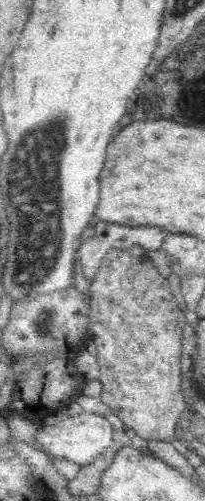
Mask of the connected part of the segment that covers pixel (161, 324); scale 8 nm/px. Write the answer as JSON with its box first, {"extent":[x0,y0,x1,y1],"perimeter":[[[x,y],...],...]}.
{"extent":[88,249,189,440],"perimeter":[[[111,249],[105,255],[101,266],[99,266],[99,272],[97,272],[95,278],[91,280],[90,293],[91,313],[89,313],[90,332],[88,340],[90,340],[98,350],[96,358],[101,368],[100,377],[98,379],[103,383],[102,401],[107,406],[110,406],[112,413],[117,416],[119,421],[123,422],[127,430],[133,430],[133,432],[142,439],[173,440],[176,438],[175,433],[179,429],[179,423],[189,407],[189,399],[182,392],[182,371],[180,366],[182,358],[182,333],[187,324],[185,318],[186,314],[178,308],[178,305],[173,300],[173,294],[169,288],[169,280],[163,278],[157,270],[157,267],[155,267],[155,264],[153,264],[147,255],[143,254],[138,257],[131,255],[127,249]]]}

